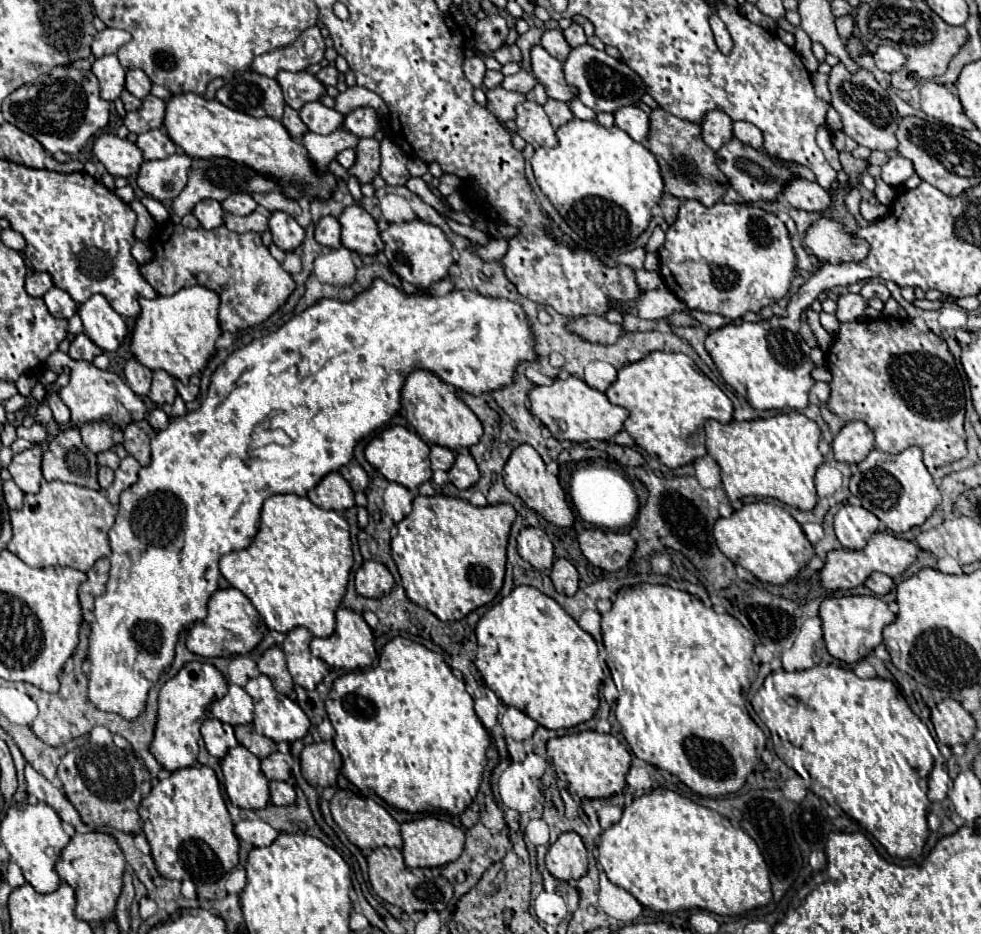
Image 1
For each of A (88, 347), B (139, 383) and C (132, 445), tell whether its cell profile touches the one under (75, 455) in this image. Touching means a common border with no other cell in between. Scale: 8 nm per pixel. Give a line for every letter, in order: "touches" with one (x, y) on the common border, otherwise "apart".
A: apart
B: apart
C: apart

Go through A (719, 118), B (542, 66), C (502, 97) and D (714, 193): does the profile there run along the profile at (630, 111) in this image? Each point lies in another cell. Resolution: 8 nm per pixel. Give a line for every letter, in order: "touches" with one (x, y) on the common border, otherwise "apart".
A: apart
B: apart
C: apart
D: touches (648, 128)

